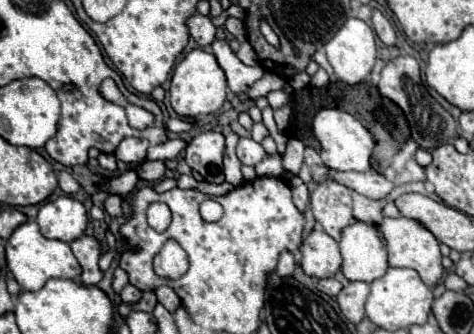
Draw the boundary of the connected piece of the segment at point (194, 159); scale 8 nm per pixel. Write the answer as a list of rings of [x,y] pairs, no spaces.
[[[206,131],[196,135],[186,145],[186,163],[198,171],[208,183],[222,183],[222,157],[226,151],[224,135],[218,131]]]

